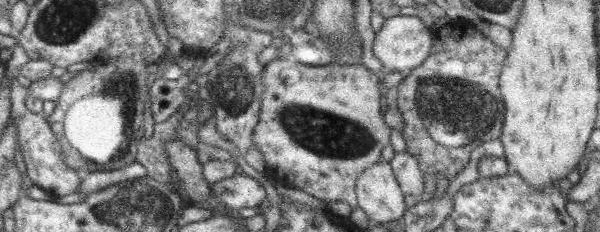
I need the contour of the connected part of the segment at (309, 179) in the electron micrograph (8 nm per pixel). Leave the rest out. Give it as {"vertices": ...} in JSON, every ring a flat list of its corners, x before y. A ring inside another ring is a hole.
{"vertices":[[276,57,262,69,262,86,258,120,252,129,252,143,265,162,265,175,280,185,295,187,324,203,343,201,355,209,357,176,370,165,381,161,381,148,389,141,390,127,379,113,380,74,360,63,343,65,329,62,322,66,308,66,294,59]]}

